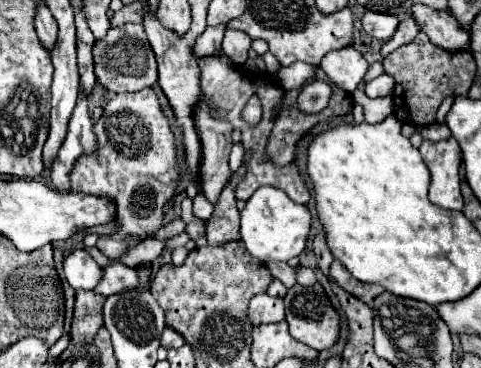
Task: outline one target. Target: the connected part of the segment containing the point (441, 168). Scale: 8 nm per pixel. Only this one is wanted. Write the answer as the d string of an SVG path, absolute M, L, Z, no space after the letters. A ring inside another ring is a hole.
M454 139L446 141L422 141L420 145L422 159L430 169L430 191L428 197L434 205L462 211L462 193L460 193L460 177L458 165L462 159L460 147Z

